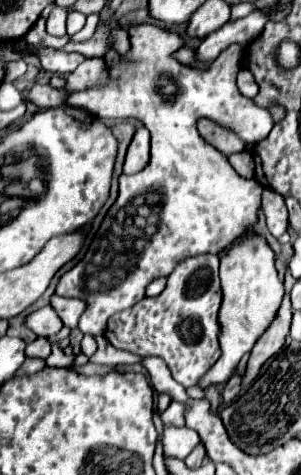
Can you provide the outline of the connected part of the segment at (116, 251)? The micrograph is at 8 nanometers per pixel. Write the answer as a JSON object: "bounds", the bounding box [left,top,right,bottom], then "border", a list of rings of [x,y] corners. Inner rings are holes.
{"bounds":[56,22,274,336],"border":[[[132,22],[128,26],[128,38],[130,50],[126,56],[122,56],[118,64],[108,66],[108,82],[84,92],[76,92],[68,98],[70,106],[86,108],[90,114],[100,118],[136,118],[148,128],[152,136],[150,164],[134,176],[120,176],[120,196],[106,214],[86,256],[78,262],[78,266],[66,272],[56,286],[58,296],[80,298],[86,302],[86,312],[80,316],[78,328],[84,334],[92,336],[104,334],[106,320],[112,314],[122,312],[140,302],[144,298],[148,282],[152,282],[158,276],[168,276],[178,262],[190,256],[206,252],[218,254],[256,224],[264,188],[256,180],[246,180],[236,174],[236,170],[228,164],[228,158],[222,156],[198,134],[198,120],[214,120],[218,126],[228,128],[236,136],[240,136],[246,144],[258,144],[270,134],[274,126],[274,120],[268,110],[256,106],[250,98],[244,98],[238,92],[236,74],[244,62],[244,48],[240,44],[232,44],[224,52],[220,52],[220,56],[212,62],[208,70],[196,70],[172,58],[172,54],[184,46],[182,36],[176,32],[168,32],[152,24]],[[120,270],[124,270],[122,278],[118,278]]]}

